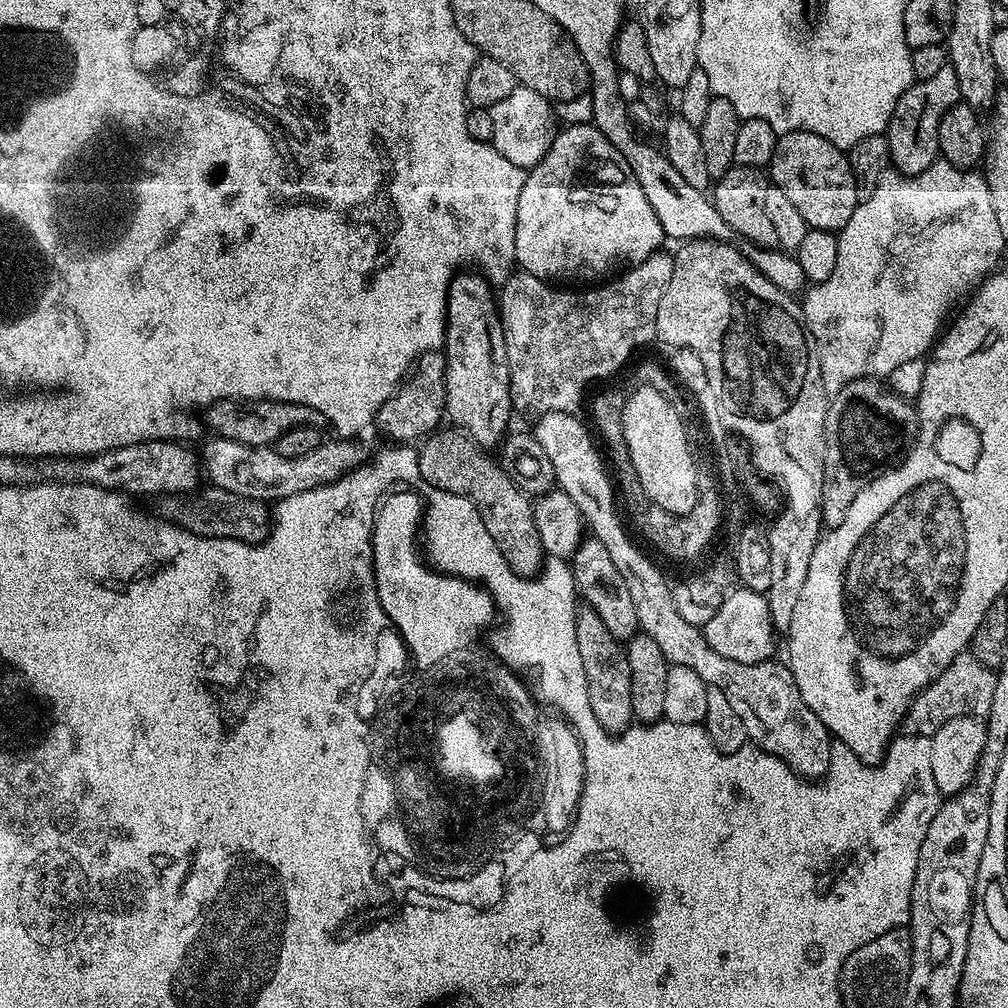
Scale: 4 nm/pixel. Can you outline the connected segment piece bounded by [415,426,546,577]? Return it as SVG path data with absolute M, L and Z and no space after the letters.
M448 426L448 429L446 428L431 433L419 445L419 447L421 446L420 452L418 448L418 451L415 453L416 465L420 471L421 481L433 488L440 488L443 492L470 498L474 502L474 506L478 510L486 530L490 530L494 542L500 548L500 552L503 553L512 570L522 577L535 576L545 567L546 553L542 546L542 538L538 538L538 526L534 522L534 514L532 513L533 501L525 496L524 491L511 480L503 463L497 457L495 460L492 454L481 448L467 432L457 430L452 426Z

